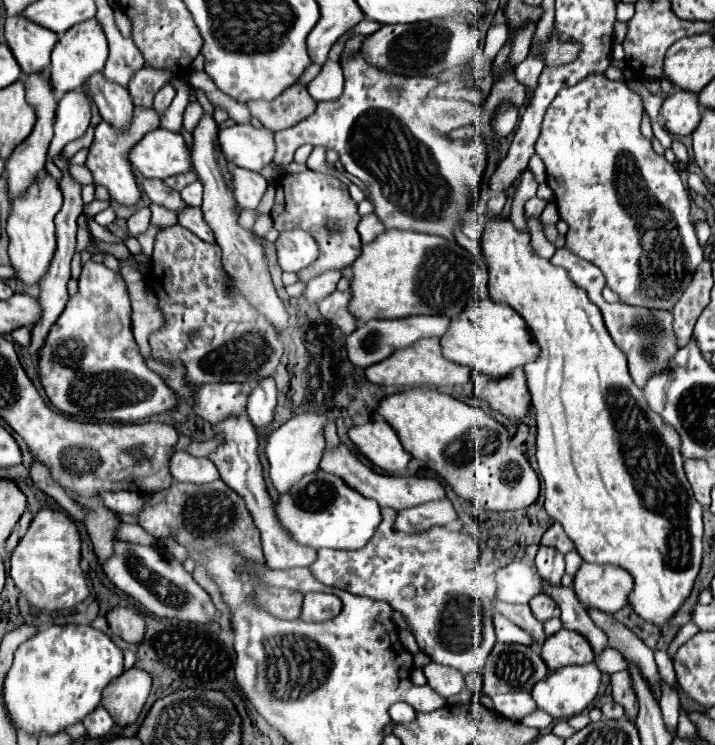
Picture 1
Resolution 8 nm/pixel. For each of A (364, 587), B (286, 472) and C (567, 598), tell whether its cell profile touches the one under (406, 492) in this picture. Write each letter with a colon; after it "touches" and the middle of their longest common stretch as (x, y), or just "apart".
A: touches (389, 507)
B: touches (321, 459)
C: apart

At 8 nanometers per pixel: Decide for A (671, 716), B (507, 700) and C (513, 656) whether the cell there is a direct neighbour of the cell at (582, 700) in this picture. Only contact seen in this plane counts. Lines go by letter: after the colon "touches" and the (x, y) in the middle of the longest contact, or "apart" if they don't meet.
A: apart
B: touches (533, 700)
C: touches (538, 681)

